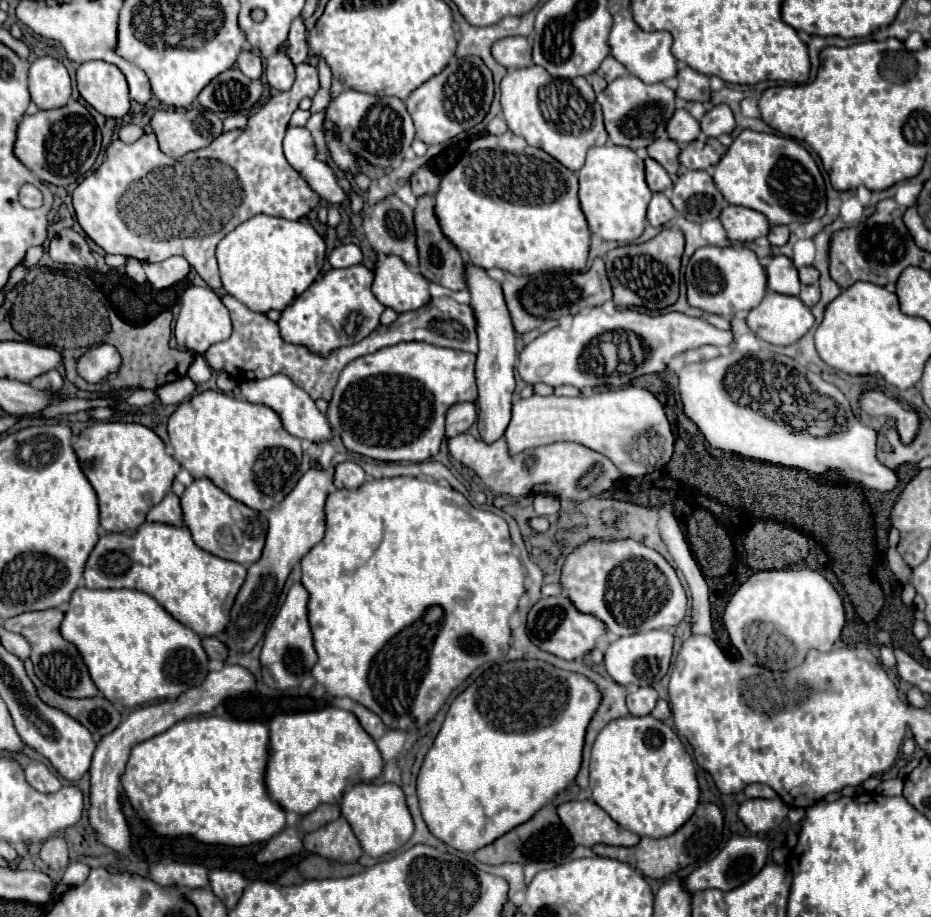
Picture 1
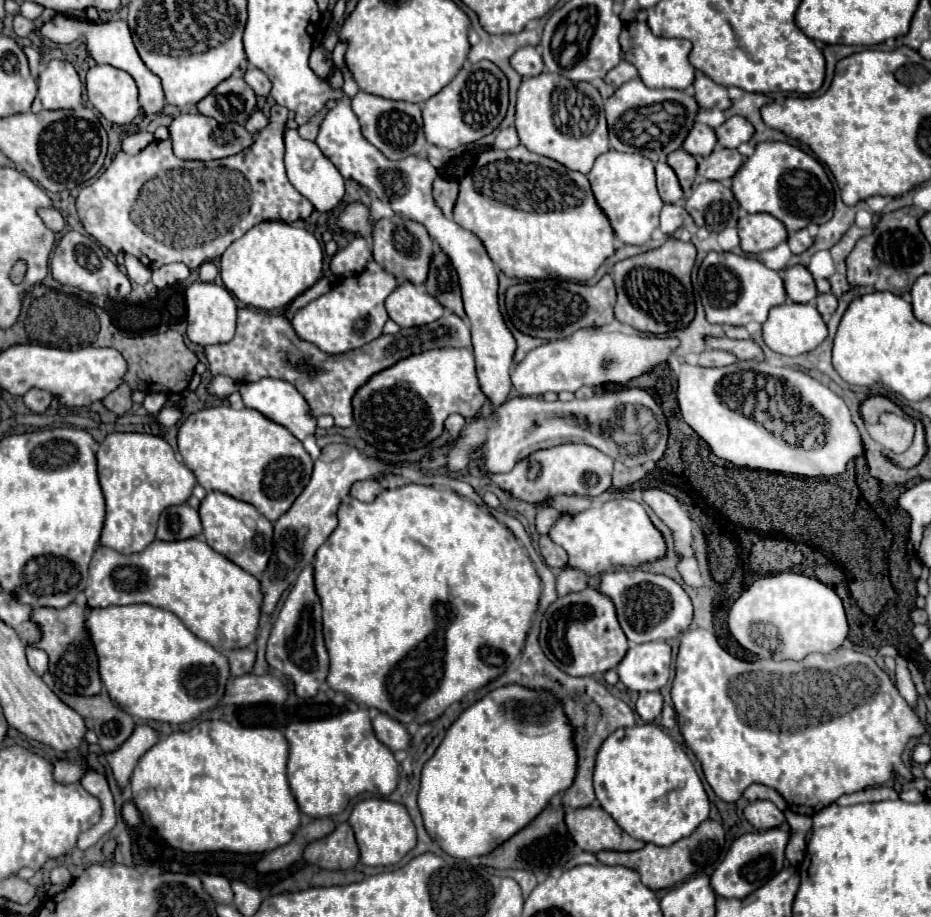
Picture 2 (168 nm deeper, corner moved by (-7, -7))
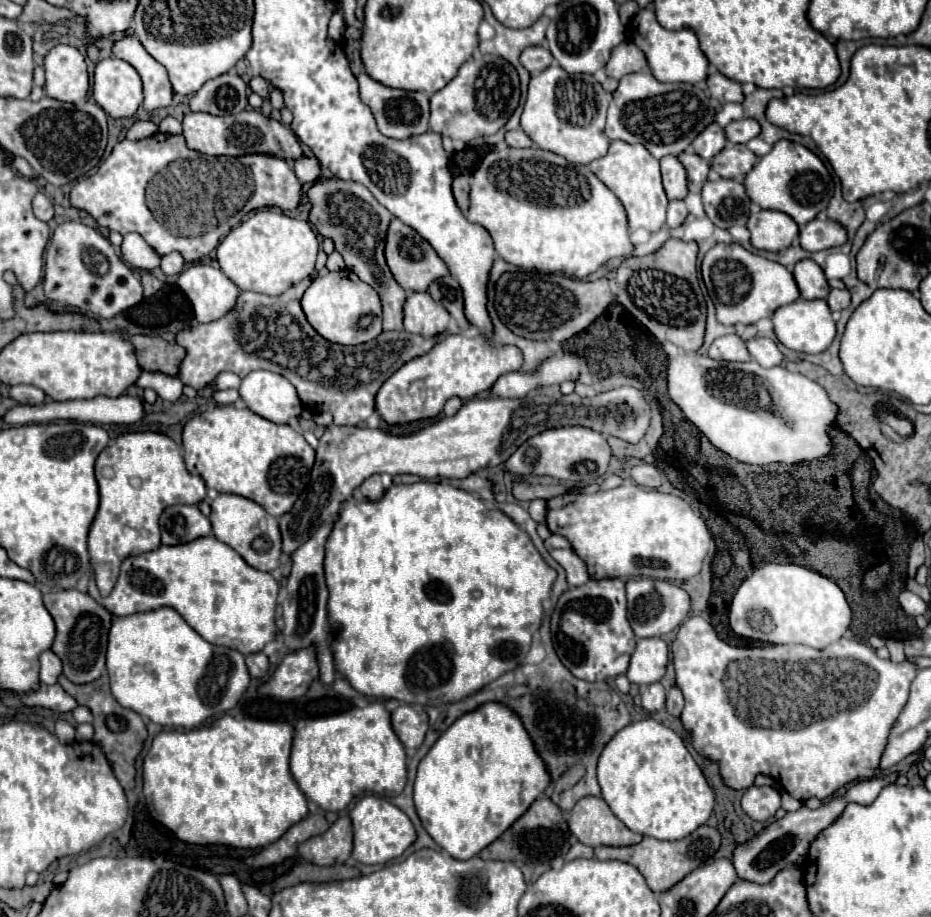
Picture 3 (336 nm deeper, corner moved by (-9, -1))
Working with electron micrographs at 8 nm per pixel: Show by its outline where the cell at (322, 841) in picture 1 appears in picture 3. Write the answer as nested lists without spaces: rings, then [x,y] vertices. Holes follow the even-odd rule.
[[[342,815],[326,833],[304,841],[298,855],[314,865],[336,865],[352,855],[352,845],[352,823],[348,815]]]

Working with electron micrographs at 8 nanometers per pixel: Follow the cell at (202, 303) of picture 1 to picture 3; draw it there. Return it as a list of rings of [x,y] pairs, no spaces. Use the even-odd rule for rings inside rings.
[[[204,263],[186,267],[176,285],[186,293],[198,323],[210,323],[226,315],[238,297],[238,287],[218,269]]]

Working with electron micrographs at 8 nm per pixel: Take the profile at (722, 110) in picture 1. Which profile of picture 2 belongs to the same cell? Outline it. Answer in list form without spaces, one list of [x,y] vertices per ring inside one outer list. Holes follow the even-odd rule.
[[[740,115],[728,117],[718,129],[716,129],[716,137],[718,143],[722,147],[738,147],[742,143],[746,143],[750,137],[754,135],[754,127]]]

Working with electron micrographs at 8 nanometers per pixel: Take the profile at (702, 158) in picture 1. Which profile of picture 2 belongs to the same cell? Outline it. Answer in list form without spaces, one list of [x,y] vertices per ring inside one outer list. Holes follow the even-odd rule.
[[[718,145],[708,157],[700,161],[698,175],[704,179],[724,181],[730,179],[740,165],[742,165],[742,155],[736,149],[724,149]]]

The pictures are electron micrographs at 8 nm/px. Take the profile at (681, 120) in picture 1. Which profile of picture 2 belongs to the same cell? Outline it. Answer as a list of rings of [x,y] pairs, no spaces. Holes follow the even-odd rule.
[[[694,123],[692,131],[688,133],[688,139],[684,139],[684,151],[688,151],[694,157],[706,157],[712,153],[712,149],[716,147],[716,135],[714,131],[704,125],[704,123]]]

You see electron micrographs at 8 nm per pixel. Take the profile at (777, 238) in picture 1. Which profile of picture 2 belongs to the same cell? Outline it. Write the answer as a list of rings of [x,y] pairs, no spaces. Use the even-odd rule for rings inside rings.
[[[802,229],[802,231],[790,233],[786,243],[790,245],[792,253],[802,253],[802,251],[806,251],[806,249],[812,245],[812,237],[808,235],[808,231],[806,231],[806,229]]]

